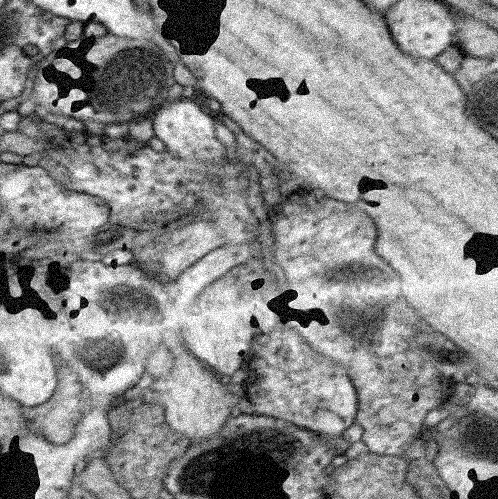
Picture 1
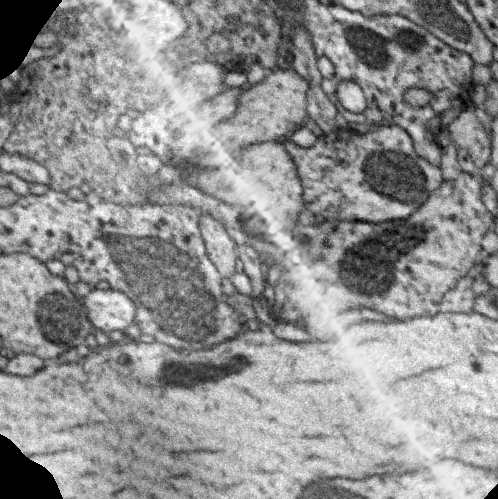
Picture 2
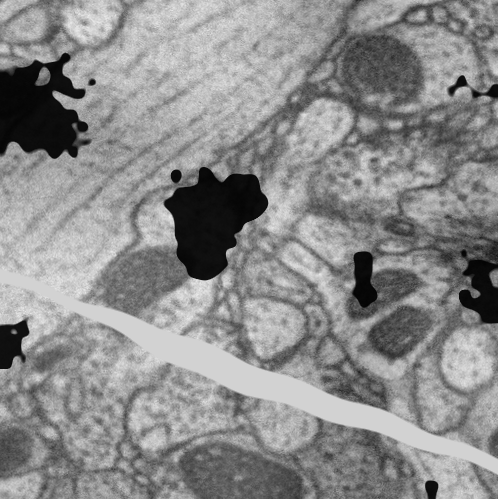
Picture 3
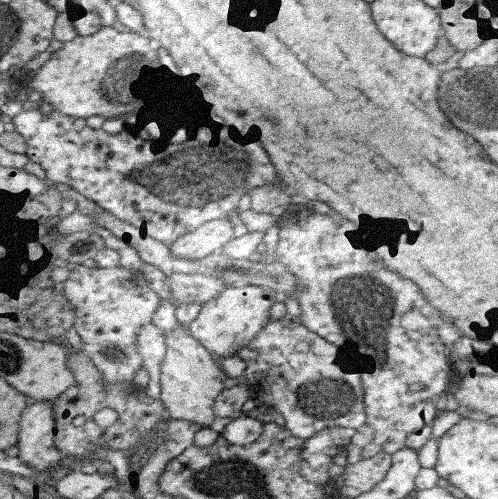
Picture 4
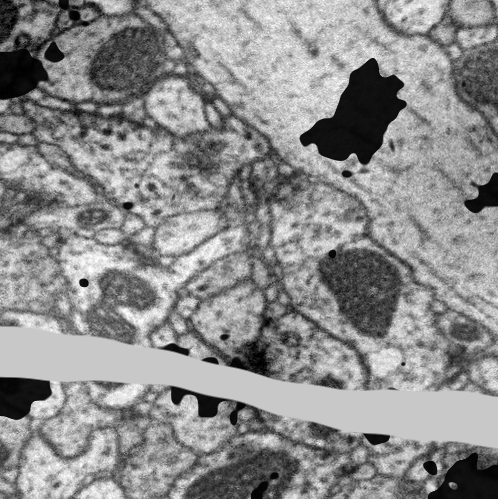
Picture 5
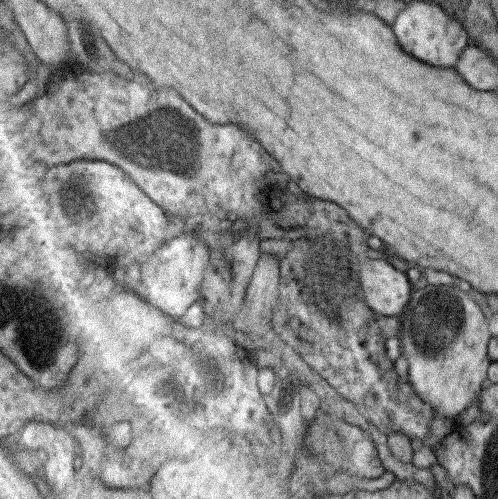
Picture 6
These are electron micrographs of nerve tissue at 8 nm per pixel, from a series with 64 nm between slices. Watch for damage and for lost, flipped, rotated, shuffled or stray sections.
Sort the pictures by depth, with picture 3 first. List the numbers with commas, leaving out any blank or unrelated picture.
3, 1, 5, 6, 4, 2

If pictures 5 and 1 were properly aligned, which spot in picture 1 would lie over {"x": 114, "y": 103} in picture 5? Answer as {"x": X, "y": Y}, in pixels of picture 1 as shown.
{"x": 122, "y": 121}

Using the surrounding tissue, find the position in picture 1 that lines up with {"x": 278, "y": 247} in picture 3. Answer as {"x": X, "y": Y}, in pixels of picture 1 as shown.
{"x": 232, "y": 255}

